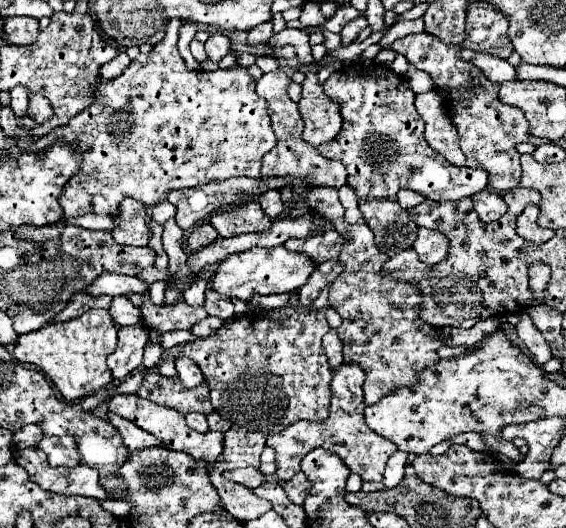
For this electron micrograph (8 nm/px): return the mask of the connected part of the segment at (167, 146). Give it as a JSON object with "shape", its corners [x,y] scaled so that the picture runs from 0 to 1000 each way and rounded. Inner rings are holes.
{"shape":[[[313,38],[299,42],[288,80],[277,83],[267,102],[246,102],[210,148],[175,152],[164,197],[143,216],[133,216],[118,235],[101,239],[94,250],[72,261],[58,261],[51,258],[48,242],[30,239],[30,273],[48,288],[76,288],[83,277],[108,261],[147,288],[147,322],[140,322],[115,348],[115,360],[104,375],[108,394],[118,409],[143,409],[157,402],[208,405],[210,386],[221,371],[231,371],[256,390],[274,390],[302,360],[345,356],[352,348],[398,341],[408,333],[440,333],[461,341],[461,299],[489,273],[472,216],[472,193],[451,178],[451,155],[426,125],[383,136],[334,133],[313,98],[320,45],[323,42]],[[200,216],[235,220],[228,254],[221,254],[221,242],[214,239],[196,239],[193,223],[200,223]]]}

